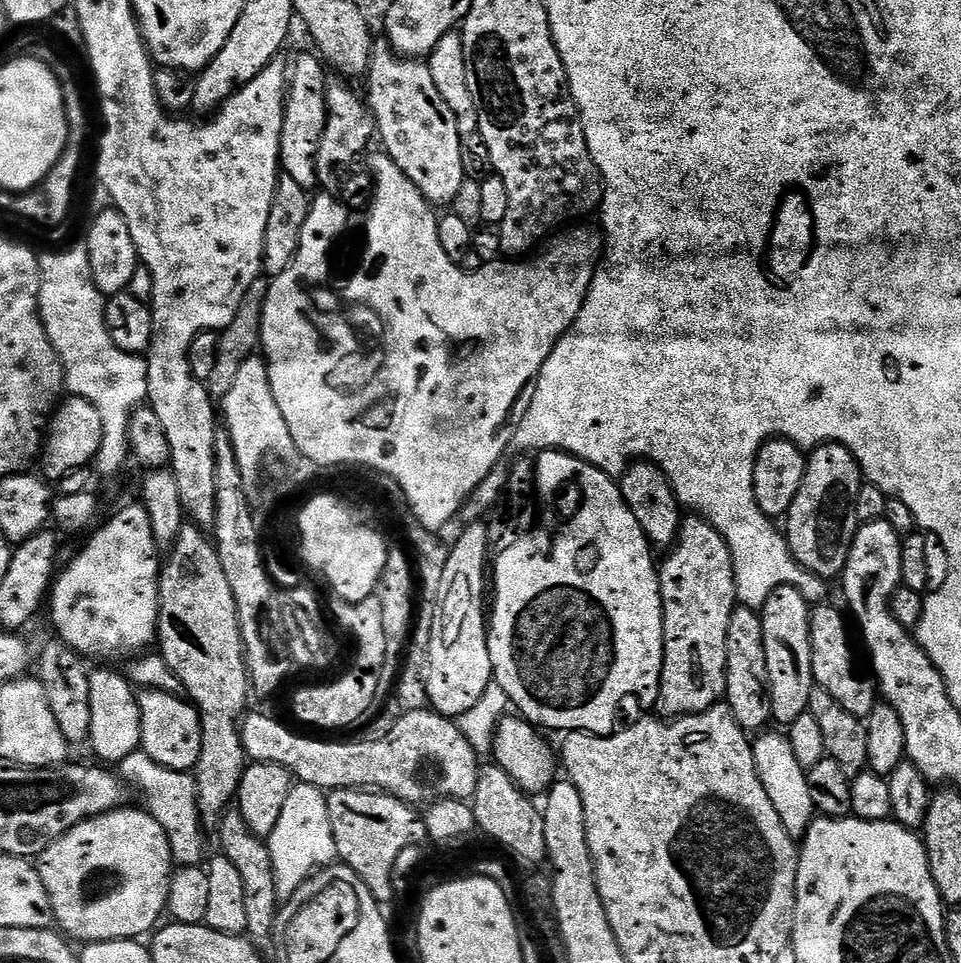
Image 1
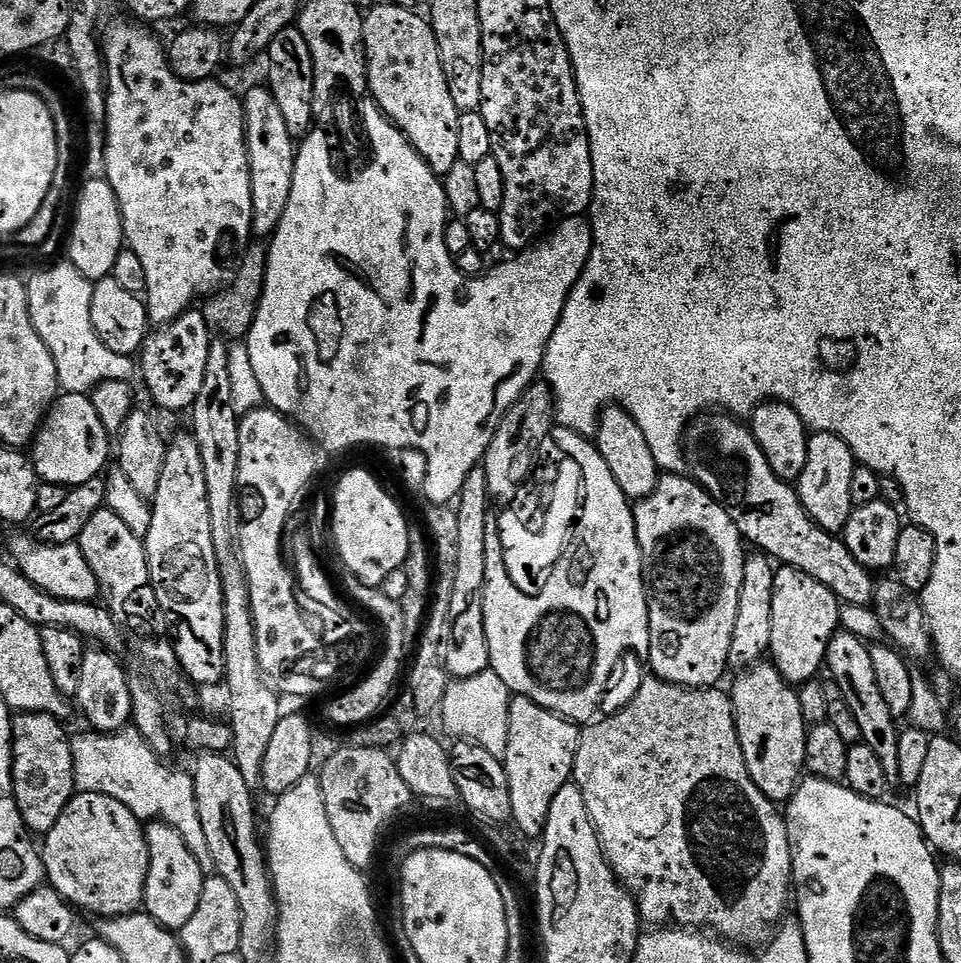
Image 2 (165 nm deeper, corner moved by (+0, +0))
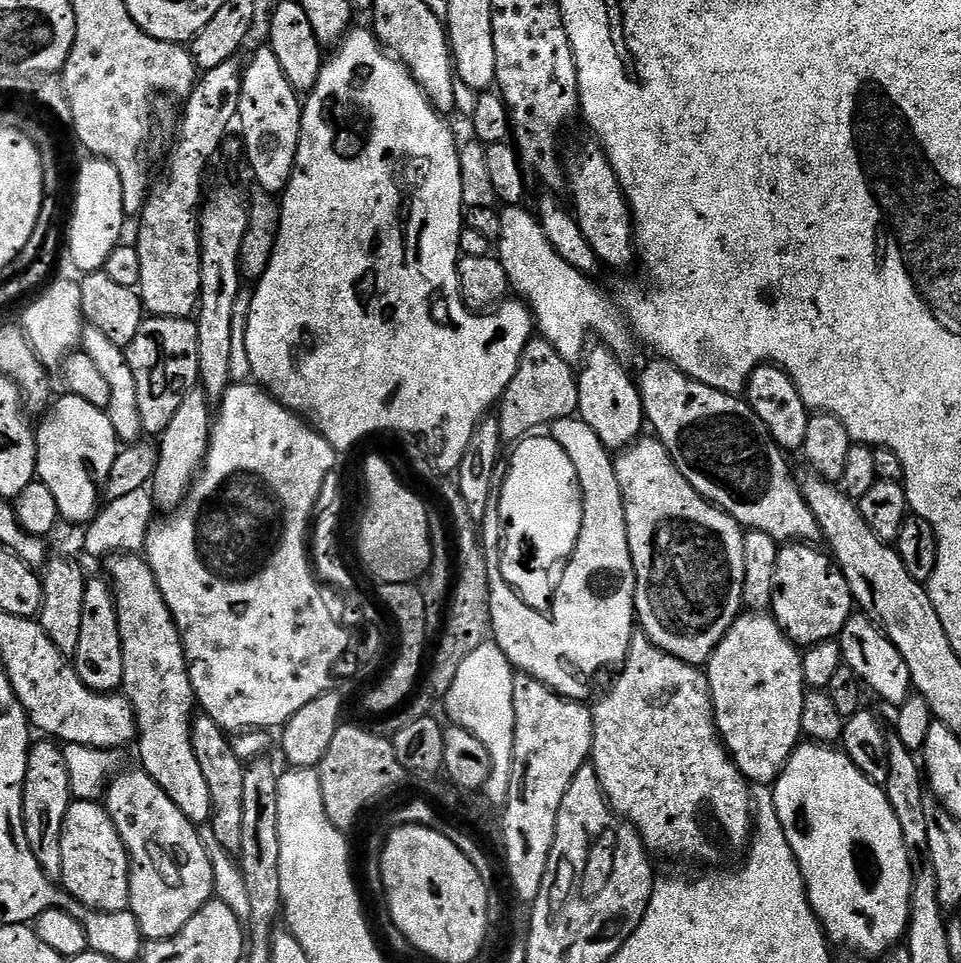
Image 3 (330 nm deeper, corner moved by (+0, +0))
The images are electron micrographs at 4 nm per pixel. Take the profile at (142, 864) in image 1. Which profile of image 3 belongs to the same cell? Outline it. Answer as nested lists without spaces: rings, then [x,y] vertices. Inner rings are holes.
[[[73,799],[62,822],[62,870],[59,883],[79,904],[96,912],[129,911],[128,851],[107,807],[95,800]]]

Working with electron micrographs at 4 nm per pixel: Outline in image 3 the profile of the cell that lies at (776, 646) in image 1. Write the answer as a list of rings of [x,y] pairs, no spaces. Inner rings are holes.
[[[788,542],[777,551],[770,582],[774,586],[770,615],[789,640],[801,649],[818,642],[836,640],[842,626],[854,614],[852,591],[844,573],[836,567],[827,551],[819,552],[808,542]]]

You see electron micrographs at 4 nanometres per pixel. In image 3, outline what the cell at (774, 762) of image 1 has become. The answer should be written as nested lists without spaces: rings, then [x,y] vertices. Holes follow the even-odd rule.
[[[741,614],[708,659],[706,675],[712,695],[712,715],[716,717],[716,730],[729,756],[736,763],[736,769],[753,785],[775,785],[792,751],[801,743],[802,702],[806,691],[801,655],[801,649],[789,640],[771,615]]]

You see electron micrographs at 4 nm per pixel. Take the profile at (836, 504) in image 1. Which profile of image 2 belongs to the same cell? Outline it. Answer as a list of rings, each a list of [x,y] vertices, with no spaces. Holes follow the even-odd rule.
[[[812,432],[808,438],[806,470],[802,470],[798,481],[798,491],[802,506],[819,528],[833,534],[843,533],[846,522],[852,513],[850,482],[858,461],[850,446],[842,438],[829,432]]]

